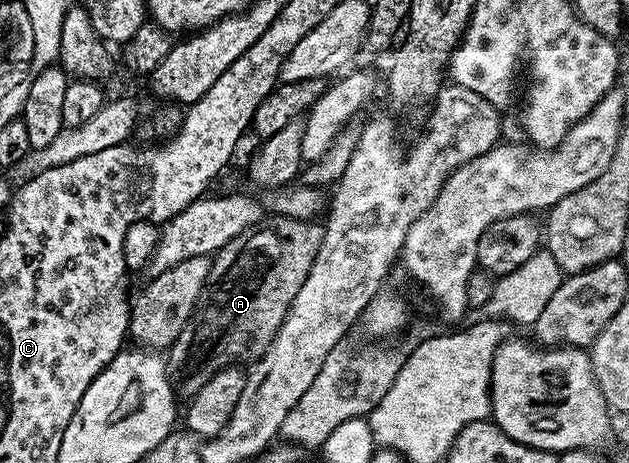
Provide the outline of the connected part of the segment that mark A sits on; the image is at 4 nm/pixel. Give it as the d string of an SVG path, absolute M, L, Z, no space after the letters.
M280 216L273 220L259 224L248 233L241 233L213 254L208 279L196 299L196 307L165 358L170 383L179 398L194 397L196 391L200 391L200 387L204 387L204 383L224 367L260 360L274 342L274 336L280 331L300 287L304 287L304 279L308 279L308 271L312 271L316 251L320 251L325 228L317 220L301 221Z

